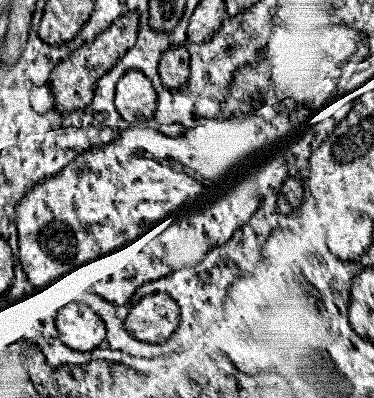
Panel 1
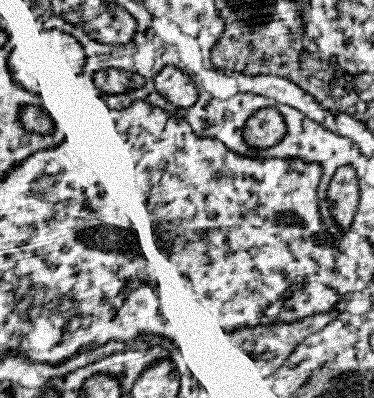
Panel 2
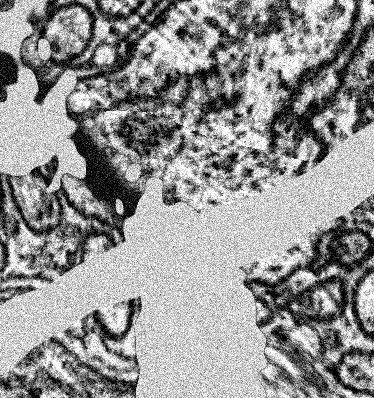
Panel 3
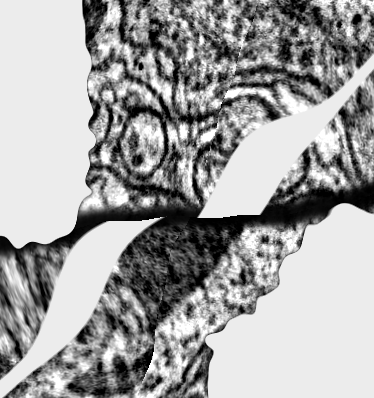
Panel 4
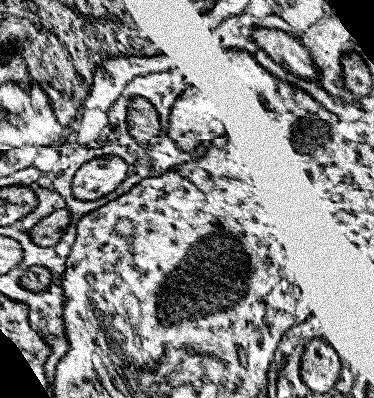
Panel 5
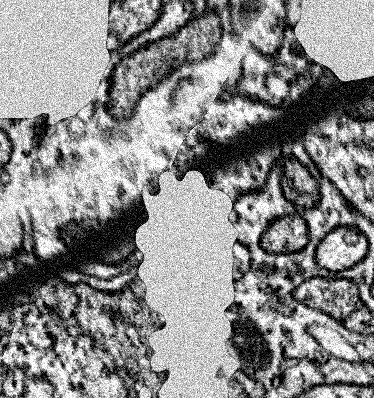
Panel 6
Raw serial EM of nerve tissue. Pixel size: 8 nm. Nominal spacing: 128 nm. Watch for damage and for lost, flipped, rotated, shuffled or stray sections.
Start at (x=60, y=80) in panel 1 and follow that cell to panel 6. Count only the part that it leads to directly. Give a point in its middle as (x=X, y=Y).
(x=146, y=69)

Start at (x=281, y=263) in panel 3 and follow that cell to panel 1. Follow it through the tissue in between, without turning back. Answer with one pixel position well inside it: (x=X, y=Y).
(x=164, y=202)

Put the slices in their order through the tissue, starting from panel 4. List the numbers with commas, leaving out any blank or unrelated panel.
4, 5, 2, 3, 6, 1

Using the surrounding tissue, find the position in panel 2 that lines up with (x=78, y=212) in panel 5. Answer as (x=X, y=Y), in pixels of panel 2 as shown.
(x=142, y=93)

